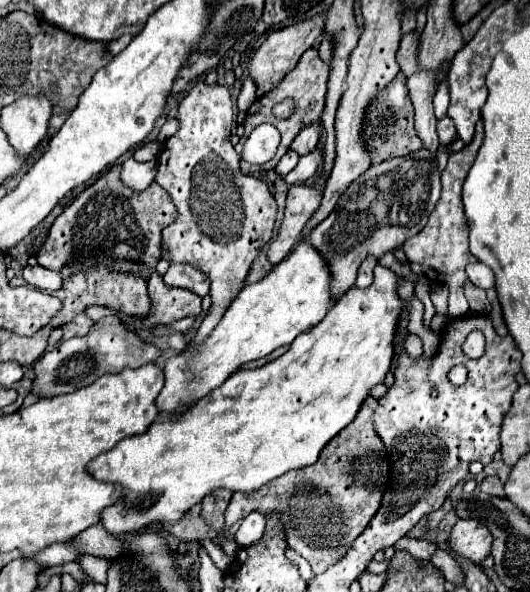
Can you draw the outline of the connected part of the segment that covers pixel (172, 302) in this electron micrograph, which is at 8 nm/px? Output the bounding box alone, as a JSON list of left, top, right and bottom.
[117,273,201,331]

